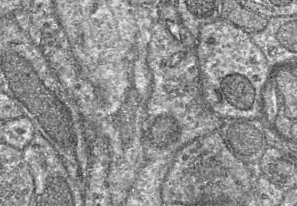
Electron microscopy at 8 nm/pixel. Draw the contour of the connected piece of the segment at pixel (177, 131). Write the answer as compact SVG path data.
M155 21L151 28L147 65L152 76L152 90L142 124L142 145L146 161L174 156L194 139L221 128L223 119L206 105L202 96L195 49L180 43L160 21Z

